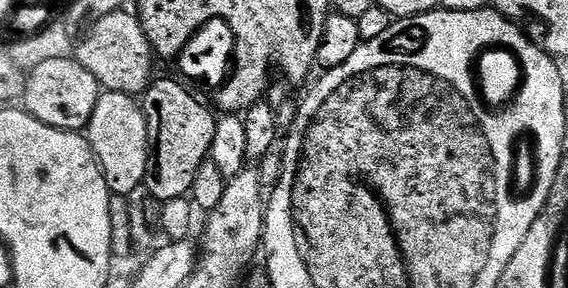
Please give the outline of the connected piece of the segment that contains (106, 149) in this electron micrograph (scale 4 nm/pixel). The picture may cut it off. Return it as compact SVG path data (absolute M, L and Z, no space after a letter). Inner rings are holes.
M107 90L99 94L87 127L89 147L93 149L110 195L127 195L143 185L147 172L149 133L141 103L134 95Z

